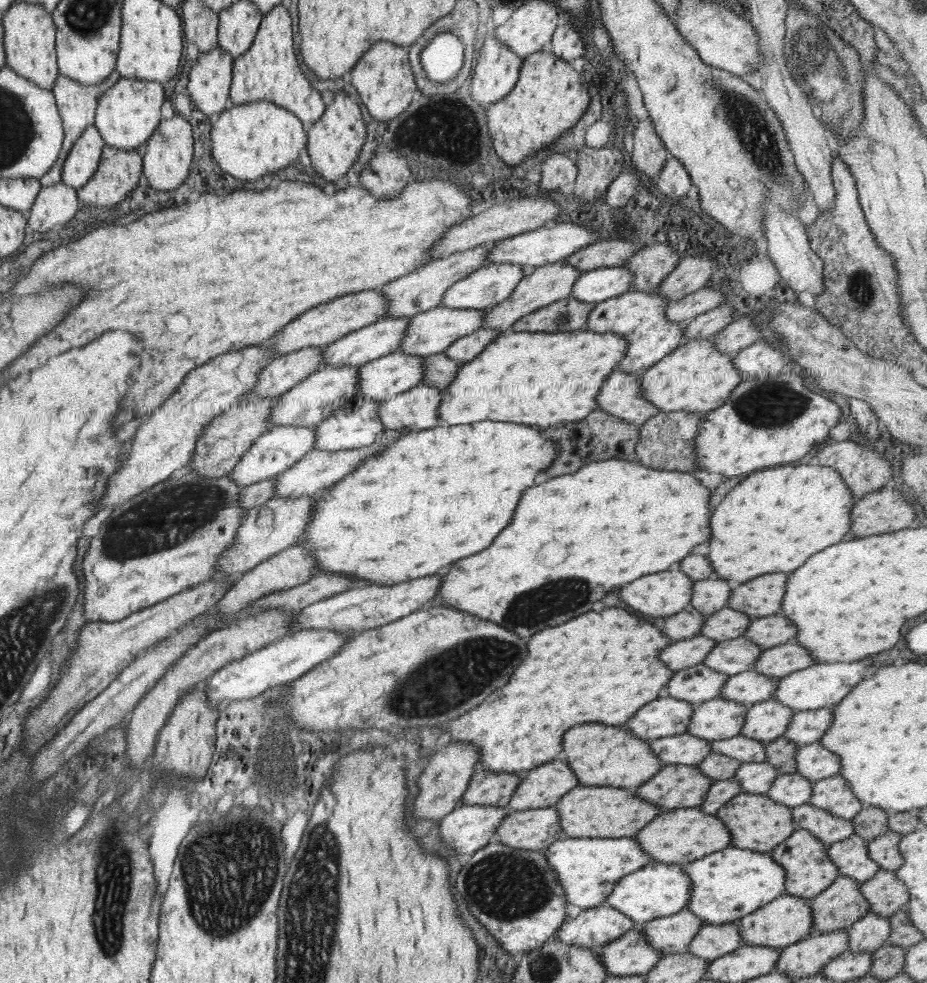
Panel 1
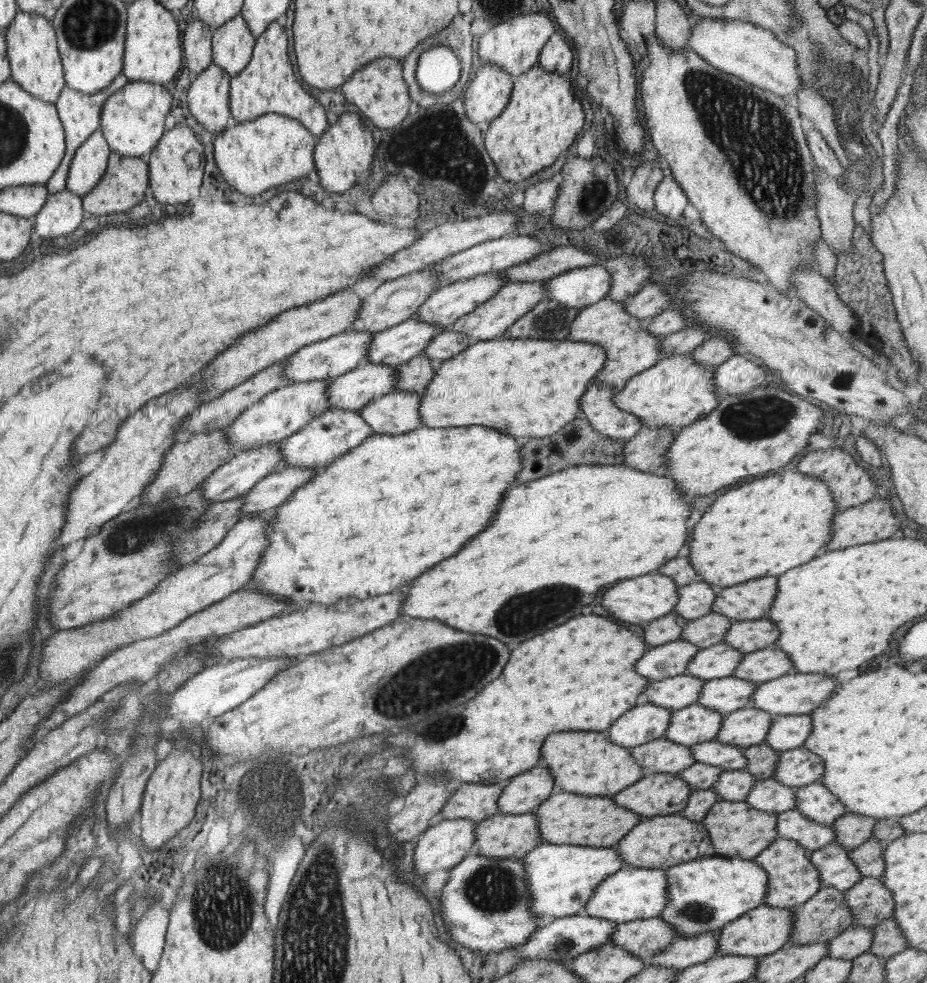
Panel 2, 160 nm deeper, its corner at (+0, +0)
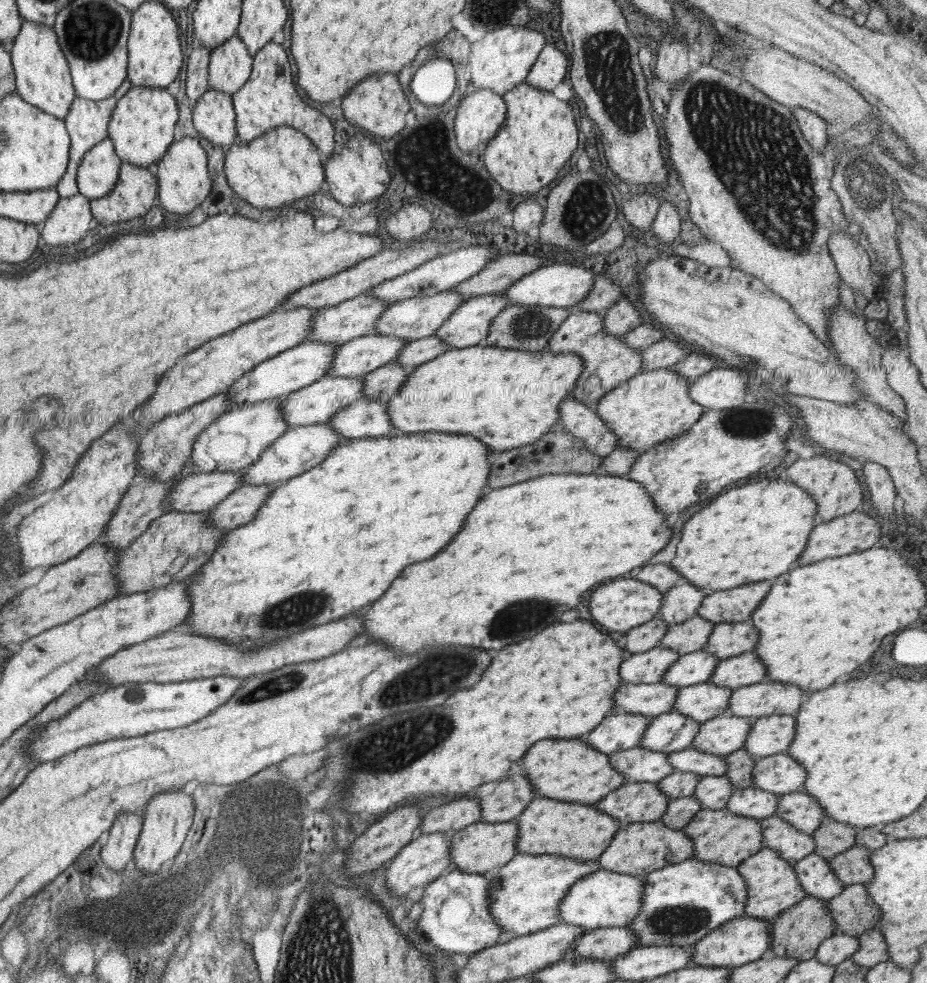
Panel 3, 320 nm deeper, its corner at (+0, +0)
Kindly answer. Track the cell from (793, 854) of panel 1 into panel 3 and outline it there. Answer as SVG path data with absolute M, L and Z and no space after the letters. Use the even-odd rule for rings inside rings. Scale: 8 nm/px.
M763 848L753 856L748 856L736 866L739 876L742 876L747 891L745 917L761 920L773 920L782 911L797 904L806 894L797 882L793 862L783 860L774 850Z

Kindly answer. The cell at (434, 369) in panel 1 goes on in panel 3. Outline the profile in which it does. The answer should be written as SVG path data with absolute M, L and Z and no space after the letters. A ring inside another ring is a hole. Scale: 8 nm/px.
M394 361L378 366L371 372L360 375L363 399L387 401L404 383L413 367L399 366Z

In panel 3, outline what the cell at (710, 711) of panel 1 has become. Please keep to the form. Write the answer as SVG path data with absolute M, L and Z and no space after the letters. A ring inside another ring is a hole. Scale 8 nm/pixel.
M675 711L649 717L638 746L653 752L677 752L690 746L701 722Z

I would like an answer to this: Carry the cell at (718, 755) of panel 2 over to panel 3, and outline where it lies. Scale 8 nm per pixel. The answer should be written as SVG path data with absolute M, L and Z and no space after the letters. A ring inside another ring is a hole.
M690 747L668 753L668 762L670 762L672 770L677 772L694 772L701 777L721 776L726 769L723 757L705 754Z

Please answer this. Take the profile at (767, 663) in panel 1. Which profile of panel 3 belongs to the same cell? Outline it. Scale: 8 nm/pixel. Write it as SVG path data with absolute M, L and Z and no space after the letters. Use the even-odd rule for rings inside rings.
M752 651L720 659L706 680L715 686L736 689L765 679L765 669Z

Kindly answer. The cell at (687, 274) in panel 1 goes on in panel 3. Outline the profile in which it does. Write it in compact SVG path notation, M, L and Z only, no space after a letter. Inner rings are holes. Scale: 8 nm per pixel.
M621 298L602 313L603 330L613 336L624 336L641 324L642 316L633 307L634 302Z

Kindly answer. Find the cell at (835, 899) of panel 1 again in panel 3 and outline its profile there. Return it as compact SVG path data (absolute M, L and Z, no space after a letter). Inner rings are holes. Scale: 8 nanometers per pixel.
M805 896L797 904L779 913L771 920L771 948L768 955L794 958L799 962L813 959L819 944L835 934L835 922L828 913L827 905L827 900L821 900L816 896Z

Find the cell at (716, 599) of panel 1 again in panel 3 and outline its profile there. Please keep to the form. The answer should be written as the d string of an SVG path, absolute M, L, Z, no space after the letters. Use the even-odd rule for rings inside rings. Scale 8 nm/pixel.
M681 584L669 588L661 597L661 606L656 616L659 616L667 625L676 625L690 619L696 614L705 594L701 594L691 584Z

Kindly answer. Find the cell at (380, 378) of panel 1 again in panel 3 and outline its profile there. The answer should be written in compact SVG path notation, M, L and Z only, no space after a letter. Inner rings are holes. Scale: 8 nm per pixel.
M325 375L318 378L313 384L308 384L295 392L290 392L284 396L280 404L280 411L284 422L289 428L295 426L309 426L327 422L328 418L334 413L357 401L362 396L362 380L360 377L341 378L340 376L331 377Z

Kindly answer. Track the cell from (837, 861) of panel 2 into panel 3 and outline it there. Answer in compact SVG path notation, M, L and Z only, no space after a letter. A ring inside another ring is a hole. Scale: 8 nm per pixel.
M813 852L801 860L794 861L793 867L797 882L806 896L816 896L828 901L843 888L832 873L827 859Z

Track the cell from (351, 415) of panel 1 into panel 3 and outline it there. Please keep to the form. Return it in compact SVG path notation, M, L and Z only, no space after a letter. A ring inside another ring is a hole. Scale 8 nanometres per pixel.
M325 422L287 428L285 432L282 432L282 436L275 438L275 442L261 452L258 460L251 462L243 469L240 474L240 478L242 478L240 482L241 484L271 484L275 486L280 481L293 478L319 465L327 455L333 452L333 448L337 448L337 444L343 442L343 437L337 435Z

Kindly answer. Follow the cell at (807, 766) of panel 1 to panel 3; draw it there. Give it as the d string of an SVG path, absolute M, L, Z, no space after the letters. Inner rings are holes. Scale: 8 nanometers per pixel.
M785 752L755 758L751 774L753 787L777 795L801 790L805 780L803 767Z

